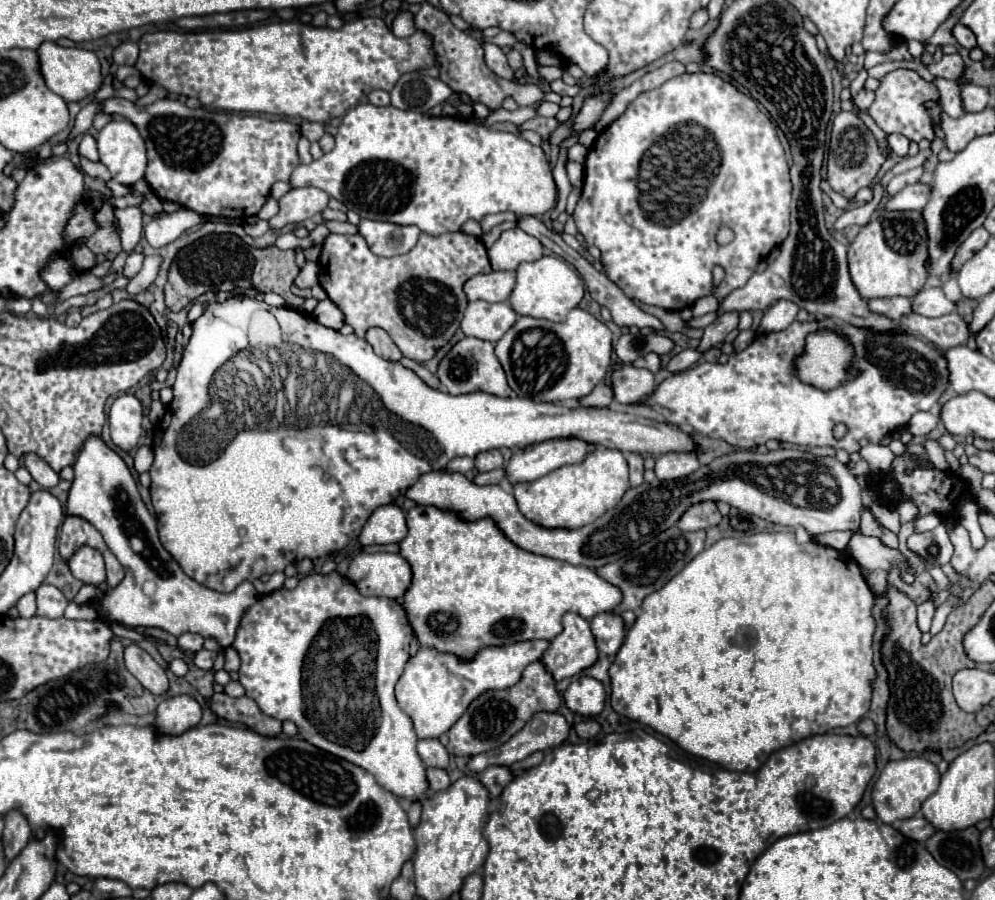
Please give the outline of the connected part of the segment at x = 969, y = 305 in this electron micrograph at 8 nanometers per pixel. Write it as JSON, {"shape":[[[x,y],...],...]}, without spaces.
{"shape":[[[961,299],[961,301],[957,301],[957,313],[967,321],[967,323],[971,323],[971,317],[973,317],[973,309],[975,309],[975,305],[977,305],[977,301],[975,299]]]}

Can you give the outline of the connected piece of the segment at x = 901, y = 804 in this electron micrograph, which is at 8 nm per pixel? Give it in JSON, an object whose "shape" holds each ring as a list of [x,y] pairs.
{"shape":[[[909,757],[901,761],[889,761],[881,771],[877,783],[873,785],[873,807],[877,817],[885,823],[893,823],[897,819],[909,819],[919,813],[921,803],[937,791],[939,773],[937,767],[921,757]]]}

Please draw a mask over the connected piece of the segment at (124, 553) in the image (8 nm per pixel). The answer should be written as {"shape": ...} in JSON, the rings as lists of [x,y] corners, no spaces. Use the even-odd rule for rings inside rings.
{"shape":[[[89,435],[73,463],[73,485],[69,489],[67,513],[89,521],[105,539],[111,553],[125,567],[125,579],[109,589],[101,599],[101,615],[127,627],[159,627],[175,637],[191,631],[201,637],[213,637],[223,649],[233,645],[245,609],[257,601],[251,581],[243,581],[231,593],[217,593],[187,577],[179,563],[163,549],[157,535],[157,521],[147,511],[137,491],[137,483],[125,461],[105,445],[99,435]],[[143,583],[157,583],[153,595],[145,595]]]}

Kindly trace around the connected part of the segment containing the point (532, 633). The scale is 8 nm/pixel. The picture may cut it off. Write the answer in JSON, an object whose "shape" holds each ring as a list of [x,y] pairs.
{"shape":[[[417,505],[417,507],[407,511],[407,527],[409,527],[409,533],[399,543],[399,549],[401,549],[399,555],[411,565],[413,579],[411,579],[409,589],[403,595],[403,603],[401,605],[403,605],[405,613],[407,613],[409,627],[417,635],[417,643],[419,643],[421,649],[437,649],[439,653],[453,653],[461,661],[471,661],[483,647],[505,647],[505,645],[511,645],[511,643],[517,643],[517,641],[529,641],[529,639],[547,639],[547,641],[551,641],[553,637],[557,637],[561,633],[561,629],[563,629],[561,627],[561,617],[567,611],[573,611],[573,613],[577,613],[577,615],[581,615],[585,619],[591,619],[597,613],[613,611],[613,607],[617,607],[621,603],[621,591],[615,585],[603,581],[595,571],[591,571],[587,567],[575,567],[571,563],[565,563],[565,561],[559,561],[559,559],[551,559],[551,557],[543,557],[543,555],[535,555],[535,553],[523,551],[517,545],[513,545],[497,529],[497,525],[491,519],[479,519],[479,521],[467,523],[467,521],[457,519],[453,513],[441,511],[437,507],[421,507],[421,505]]]}

